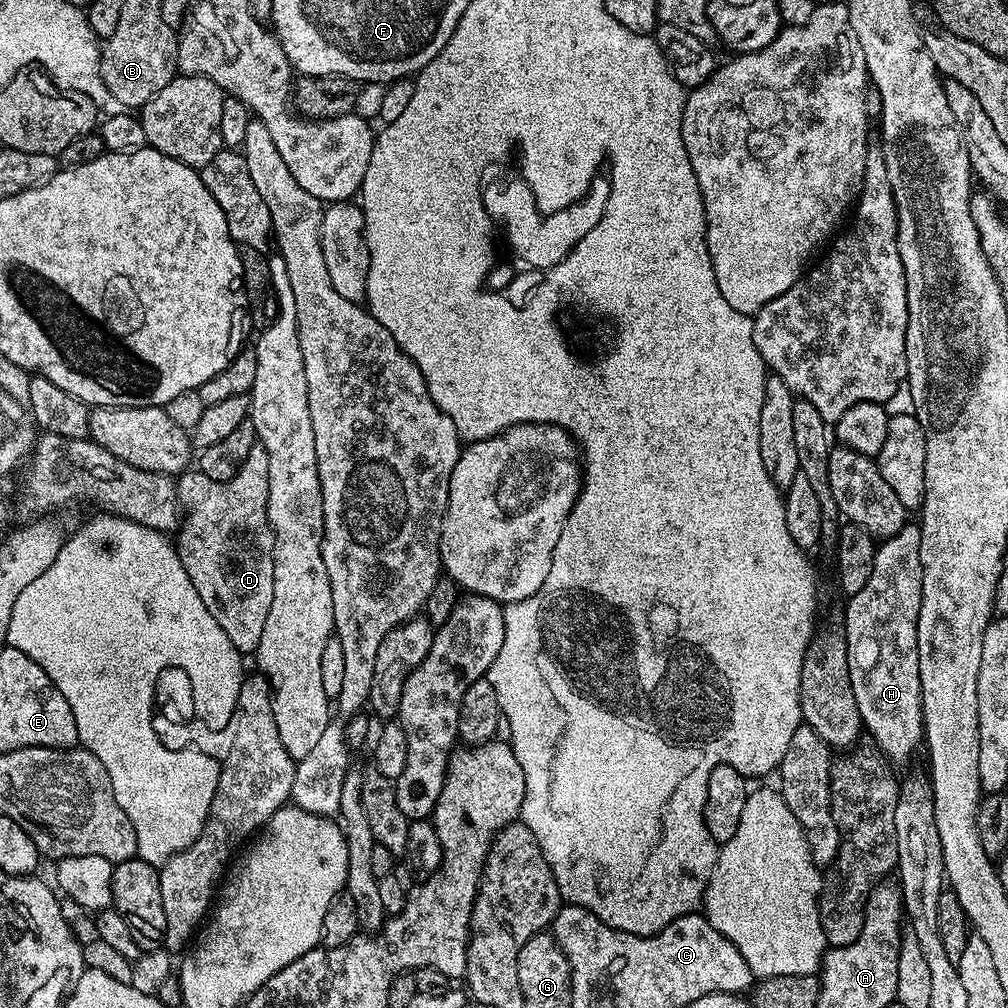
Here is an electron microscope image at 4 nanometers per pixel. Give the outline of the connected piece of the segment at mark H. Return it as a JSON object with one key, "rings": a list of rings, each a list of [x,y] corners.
{"rings":[[[909,522],[905,524],[898,534],[881,539],[879,541],[876,553],[874,554],[874,566],[870,578],[866,578],[866,586],[858,590],[858,594],[847,597],[848,609],[844,612],[844,625],[842,631],[844,639],[848,643],[848,669],[850,670],[850,682],[854,690],[854,702],[860,715],[860,723],[863,731],[872,735],[871,743],[882,753],[889,765],[904,764],[916,752],[916,747],[921,747],[924,740],[924,711],[922,710],[922,698],[920,697],[920,675],[918,674],[918,614],[922,606],[922,570],[920,565],[920,526],[919,523]]]}

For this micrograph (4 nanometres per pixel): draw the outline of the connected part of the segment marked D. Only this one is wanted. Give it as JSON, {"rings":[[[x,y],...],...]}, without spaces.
{"rings":[[[259,446],[250,450],[250,458],[242,466],[242,470],[238,470],[238,474],[234,474],[234,478],[230,478],[226,482],[214,482],[214,478],[206,478],[199,470],[185,470],[179,473],[176,480],[176,493],[182,509],[182,519],[174,536],[176,553],[186,566],[187,573],[190,574],[190,581],[196,581],[196,590],[198,590],[202,602],[206,602],[206,610],[210,610],[210,614],[214,614],[218,626],[222,626],[222,630],[226,631],[227,637],[231,642],[234,642],[234,646],[241,654],[255,653],[256,647],[262,642],[262,630],[266,630],[266,617],[270,614],[270,602],[274,602],[274,538],[276,536],[272,532],[268,517],[269,490],[270,458],[266,458],[266,450]]]}

